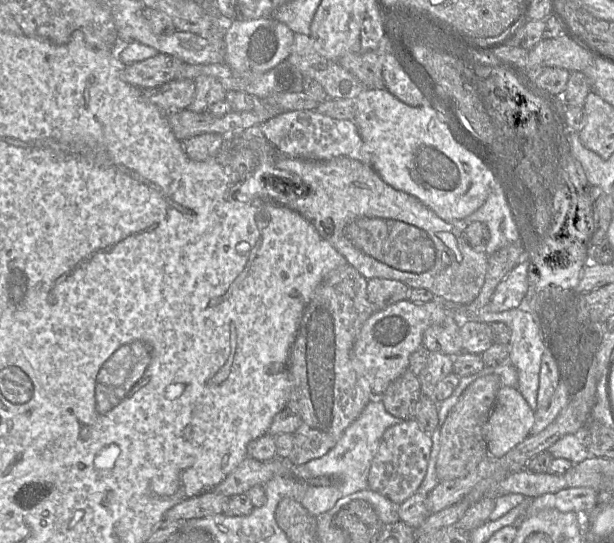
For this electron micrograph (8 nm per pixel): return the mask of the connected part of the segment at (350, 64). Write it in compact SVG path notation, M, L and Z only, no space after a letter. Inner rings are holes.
M376 51L362 54L350 53L341 57L337 62L359 80L366 89L385 88L382 77L384 57Z

